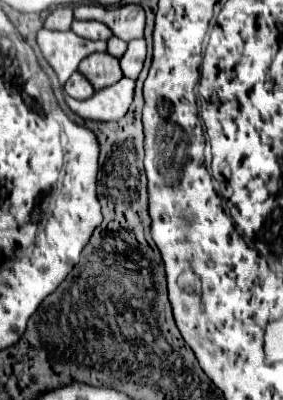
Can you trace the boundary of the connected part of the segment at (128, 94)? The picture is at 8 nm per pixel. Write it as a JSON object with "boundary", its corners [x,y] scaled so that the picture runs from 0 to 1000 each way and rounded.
{"boundary":[[[428,195],[413,210],[343,225],[336,240],[314,250],[258,250],[237,240],[237,260],[293,295],[357,300],[357,305],[420,300],[449,285],[470,255],[470,225],[477,225],[477,200]]]}

